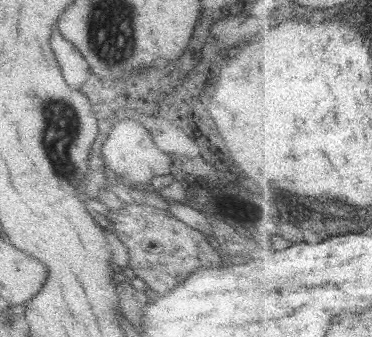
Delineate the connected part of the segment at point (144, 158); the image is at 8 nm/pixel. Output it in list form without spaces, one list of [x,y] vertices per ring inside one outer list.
[[[120,121],[109,129],[108,139],[100,141],[103,165],[117,177],[132,185],[148,186],[150,179],[157,175],[170,175],[174,157],[164,154],[154,146],[148,131],[134,121]]]

